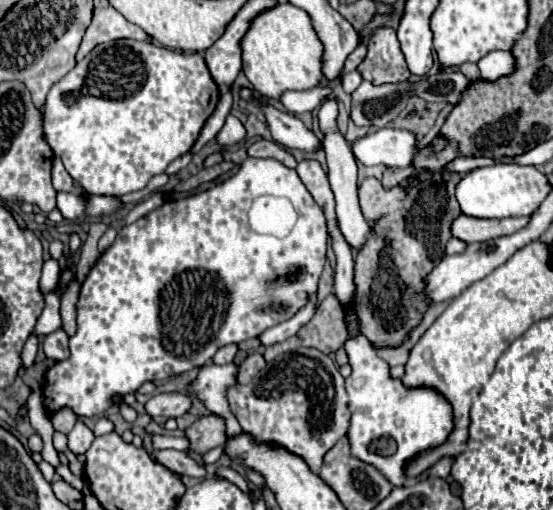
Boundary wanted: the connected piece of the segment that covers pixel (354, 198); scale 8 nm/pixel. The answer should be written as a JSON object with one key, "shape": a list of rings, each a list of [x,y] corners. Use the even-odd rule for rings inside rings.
{"shape":[[[326,98],[322,102],[322,106],[318,108],[318,122],[320,122],[320,130],[324,134],[322,146],[324,146],[324,154],[326,154],[326,162],[328,162],[330,186],[332,186],[332,192],[334,192],[334,198],[336,198],[336,218],[338,218],[340,232],[346,238],[348,246],[350,248],[362,248],[366,244],[368,234],[370,234],[370,224],[362,216],[362,210],[360,210],[360,204],[358,204],[356,160],[354,160],[352,152],[350,152],[350,144],[344,140],[344,136],[338,130],[336,118],[338,118],[338,102],[336,102],[336,98]]]}

